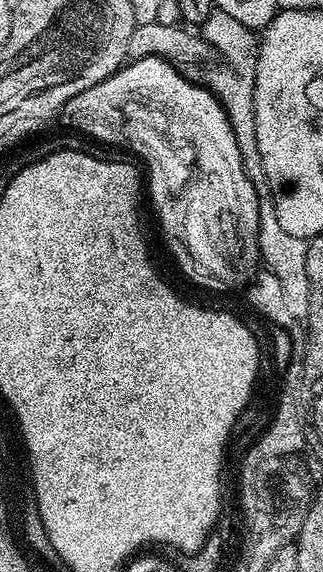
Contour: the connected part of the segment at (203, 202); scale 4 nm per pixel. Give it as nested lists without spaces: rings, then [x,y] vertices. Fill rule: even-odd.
[[[143,57],[134,59],[112,72],[107,79],[75,94],[65,103],[63,117],[65,116],[66,129],[80,134],[85,138],[92,138],[97,142],[104,142],[110,146],[124,146],[140,163],[145,166],[147,175],[147,196],[151,198],[153,210],[157,216],[159,228],[167,240],[169,250],[184,276],[193,280],[197,285],[211,290],[229,290],[248,280],[259,269],[259,253],[256,249],[257,235],[259,234],[259,210],[257,192],[253,183],[247,178],[242,166],[242,154],[235,141],[234,131],[231,130],[230,120],[226,116],[217,97],[204,85],[193,84],[187,80],[174,65],[159,57]]]

